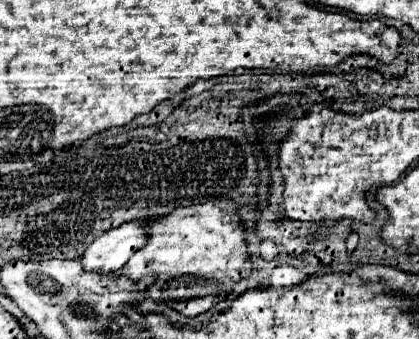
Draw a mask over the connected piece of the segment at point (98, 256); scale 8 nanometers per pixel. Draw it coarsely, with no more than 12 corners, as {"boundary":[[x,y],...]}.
{"boundary":[[148,221],[124,223],[94,239],[86,271],[120,271],[146,243]]}

